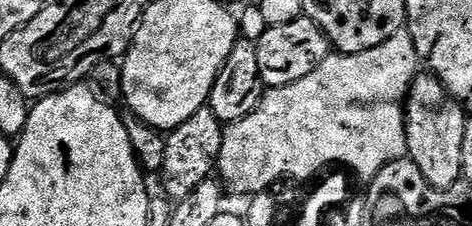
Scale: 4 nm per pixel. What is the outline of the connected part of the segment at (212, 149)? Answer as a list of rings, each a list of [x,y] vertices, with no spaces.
[[[208,108],[195,112],[195,116],[190,116],[183,120],[183,124],[168,131],[159,177],[162,188],[173,197],[173,200],[191,196],[191,192],[195,192],[195,188],[199,188],[203,180],[214,177],[219,152],[223,148],[224,135],[225,126],[217,119],[215,112]]]

